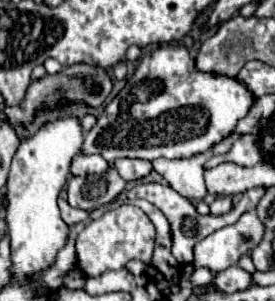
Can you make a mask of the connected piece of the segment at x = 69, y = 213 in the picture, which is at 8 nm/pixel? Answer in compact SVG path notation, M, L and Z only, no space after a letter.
M58 199L58 207L60 212L62 212L62 220L64 220L66 224L78 224L78 222L82 222L82 220L88 218L88 212L86 212L86 210L72 208L64 199Z

